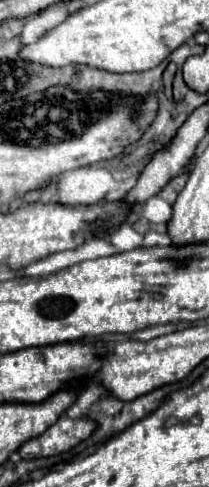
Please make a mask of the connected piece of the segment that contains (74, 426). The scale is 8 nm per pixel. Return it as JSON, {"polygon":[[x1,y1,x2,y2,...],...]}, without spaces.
{"polygon":[[62,415,42,435,28,439,18,449,18,453,20,453,22,459,36,459,36,457,58,455,58,453,70,451,80,441,90,437,90,433,94,429,96,429,96,423,90,421,90,419,70,419,68,415]]}

